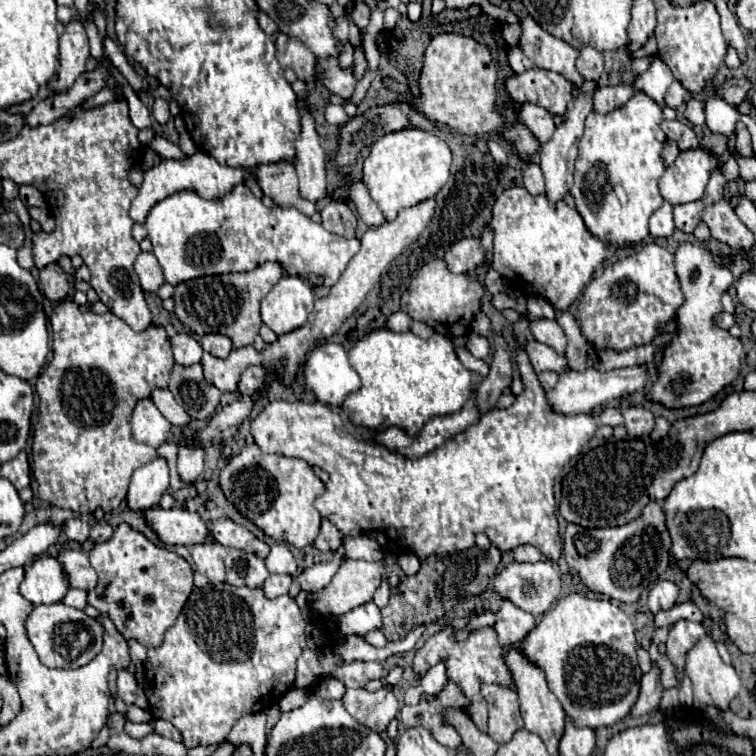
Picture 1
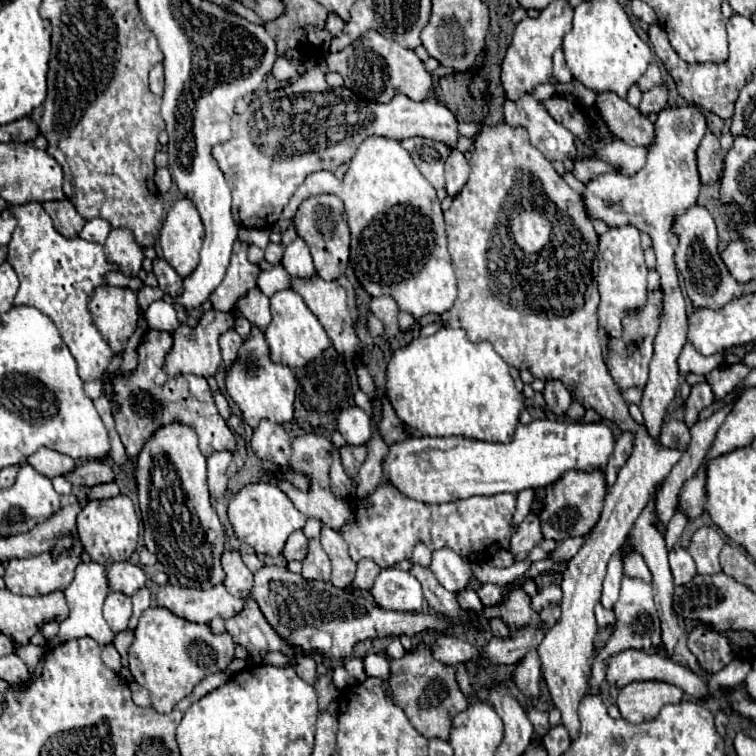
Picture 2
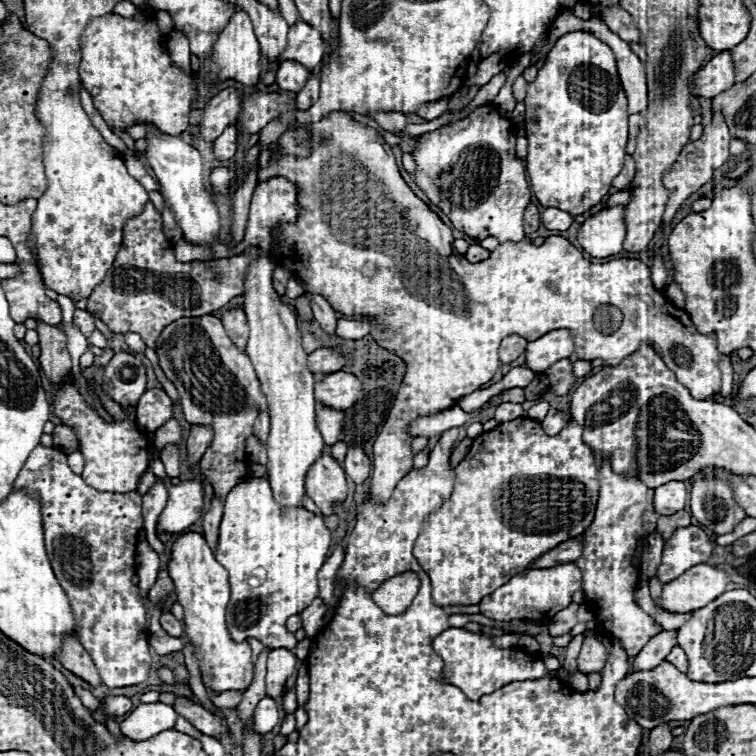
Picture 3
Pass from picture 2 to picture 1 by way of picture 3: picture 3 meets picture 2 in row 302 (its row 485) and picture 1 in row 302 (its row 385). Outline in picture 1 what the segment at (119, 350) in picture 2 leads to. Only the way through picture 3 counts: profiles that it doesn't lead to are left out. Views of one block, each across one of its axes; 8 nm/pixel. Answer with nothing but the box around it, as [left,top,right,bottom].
[32,300,174,514]

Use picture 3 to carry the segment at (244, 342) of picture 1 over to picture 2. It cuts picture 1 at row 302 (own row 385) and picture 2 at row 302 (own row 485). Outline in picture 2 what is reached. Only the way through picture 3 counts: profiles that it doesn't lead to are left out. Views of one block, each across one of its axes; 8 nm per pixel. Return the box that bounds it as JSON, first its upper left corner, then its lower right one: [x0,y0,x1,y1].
[210,242,260,312]

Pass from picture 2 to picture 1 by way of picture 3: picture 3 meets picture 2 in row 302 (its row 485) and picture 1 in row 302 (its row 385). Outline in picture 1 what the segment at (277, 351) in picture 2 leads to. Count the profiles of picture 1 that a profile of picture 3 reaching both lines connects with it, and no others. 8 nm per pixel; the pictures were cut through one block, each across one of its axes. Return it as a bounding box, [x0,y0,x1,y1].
[262,276,314,336]

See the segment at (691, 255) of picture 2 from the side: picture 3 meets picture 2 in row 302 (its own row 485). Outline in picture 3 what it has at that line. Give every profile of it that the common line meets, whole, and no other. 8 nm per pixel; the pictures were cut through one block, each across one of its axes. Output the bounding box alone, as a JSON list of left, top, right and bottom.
[690,468,746,536]

